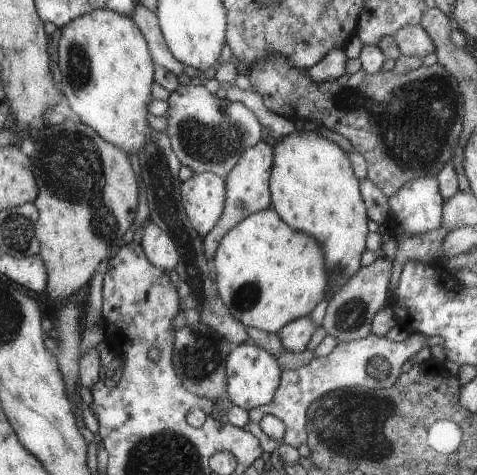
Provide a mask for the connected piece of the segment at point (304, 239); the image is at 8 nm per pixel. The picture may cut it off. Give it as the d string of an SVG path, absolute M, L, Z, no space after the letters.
M271 207L254 212L236 224L220 241L213 258L218 294L230 314L248 328L276 334L291 320L310 314L323 298L328 298L328 270L320 244L312 236L290 228Z

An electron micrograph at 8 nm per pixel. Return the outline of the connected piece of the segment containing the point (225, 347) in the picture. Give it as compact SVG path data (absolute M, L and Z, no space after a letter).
M206 324L188 325L179 328L174 335L174 370L182 380L184 388L200 398L217 401L227 394L227 360L230 356L230 344L215 330Z

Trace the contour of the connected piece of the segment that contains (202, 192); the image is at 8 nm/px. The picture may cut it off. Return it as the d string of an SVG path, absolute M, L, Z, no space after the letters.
M209 172L194 173L181 184L181 200L194 230L205 237L222 214L225 178Z

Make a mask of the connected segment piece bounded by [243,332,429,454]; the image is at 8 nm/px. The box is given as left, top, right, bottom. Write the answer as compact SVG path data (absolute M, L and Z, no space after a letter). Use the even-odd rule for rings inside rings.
M371 332L366 338L350 342L338 341L327 356L314 357L309 364L298 369L282 371L275 397L268 404L249 410L250 420L243 429L256 436L263 452L268 452L268 454L272 454L282 444L294 446L294 448L307 444L305 427L307 412L314 400L338 389L357 387L359 390L372 391L390 388L396 379L400 378L402 365L422 348L428 346L428 339L428 336L422 333L413 333L409 334L409 337L404 341L395 343ZM268 414L276 416L285 424L286 429L281 441L273 440L260 428L261 420Z

